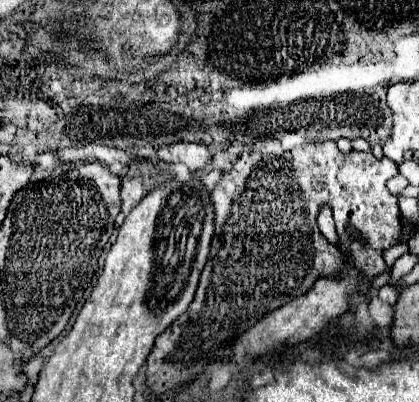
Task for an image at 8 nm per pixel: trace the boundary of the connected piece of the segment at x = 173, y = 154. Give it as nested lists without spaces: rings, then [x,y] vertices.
[[[177,142],[171,146],[165,146],[157,152],[157,156],[163,162],[175,164],[181,162],[189,166],[189,170],[201,170],[211,162],[211,152],[205,144],[187,144],[187,142]]]

